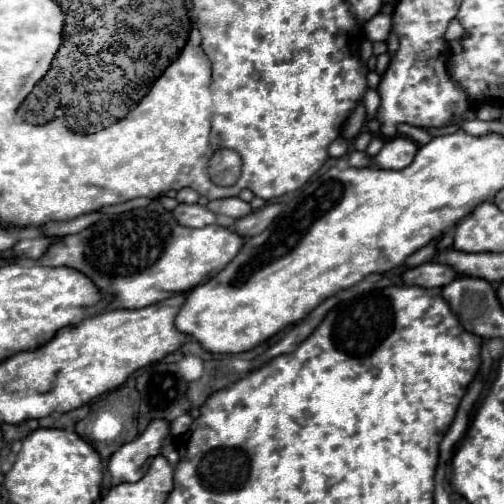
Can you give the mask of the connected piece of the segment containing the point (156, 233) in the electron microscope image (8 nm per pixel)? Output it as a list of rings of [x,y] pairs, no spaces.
[[[132,209],[114,217],[100,219],[98,223],[76,235],[56,239],[52,247],[48,247],[48,255],[44,255],[40,263],[48,267],[70,267],[90,277],[100,293],[112,295],[108,309],[142,309],[162,299],[168,299],[174,293],[186,293],[196,285],[208,281],[210,277],[218,275],[236,257],[242,245],[244,239],[224,229],[222,225],[206,225],[200,229],[192,229],[180,225],[170,211],[156,213],[148,209]]]

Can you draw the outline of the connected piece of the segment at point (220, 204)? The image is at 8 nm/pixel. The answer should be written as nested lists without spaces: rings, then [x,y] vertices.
[[[230,197],[230,199],[216,199],[216,201],[210,201],[208,203],[208,209],[218,213],[218,215],[226,215],[226,217],[232,217],[232,219],[240,219],[244,215],[250,215],[252,213],[252,207],[238,199],[238,197]]]

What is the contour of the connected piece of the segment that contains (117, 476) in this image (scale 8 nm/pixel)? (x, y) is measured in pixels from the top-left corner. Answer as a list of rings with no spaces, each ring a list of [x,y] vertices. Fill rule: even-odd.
[[[154,419],[146,431],[136,437],[132,443],[122,445],[108,461],[110,483],[134,483],[144,471],[148,459],[160,453],[162,441],[170,435],[170,423],[166,419]]]

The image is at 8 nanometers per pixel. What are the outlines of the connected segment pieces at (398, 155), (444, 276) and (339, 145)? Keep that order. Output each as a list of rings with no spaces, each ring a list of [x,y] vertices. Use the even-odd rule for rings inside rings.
[[[396,135],[384,143],[380,153],[372,157],[372,165],[378,169],[404,169],[412,163],[418,145],[402,135]]]
[[[430,261],[430,263],[422,263],[414,269],[408,269],[404,273],[404,283],[418,285],[418,287],[444,287],[444,285],[452,283],[456,277],[460,277],[460,273],[456,269],[452,269],[450,265]]]
[[[338,137],[336,141],[330,143],[328,153],[330,153],[330,157],[342,157],[342,155],[348,153],[348,143],[346,143],[342,137]]]

